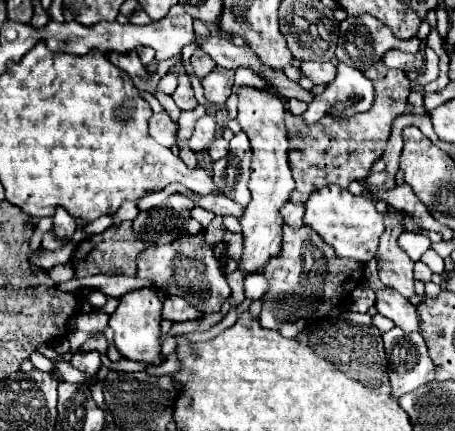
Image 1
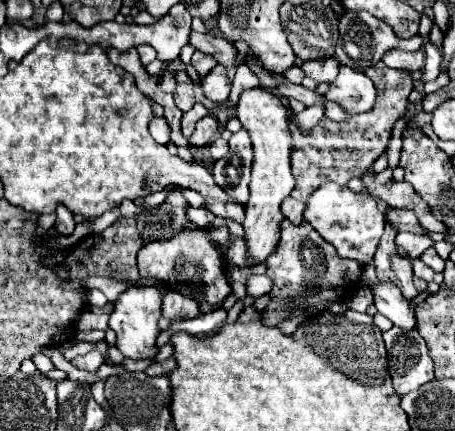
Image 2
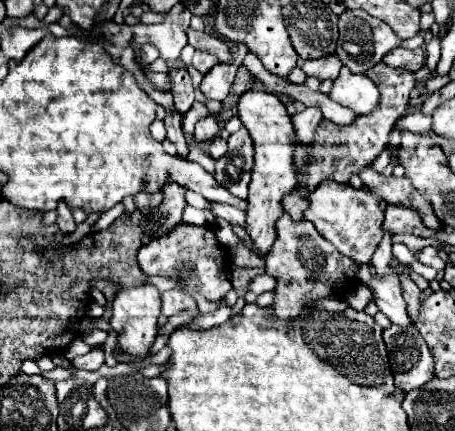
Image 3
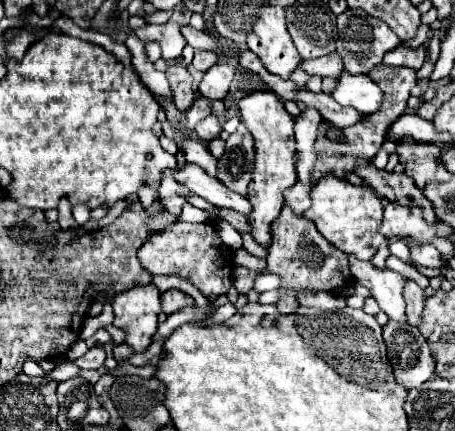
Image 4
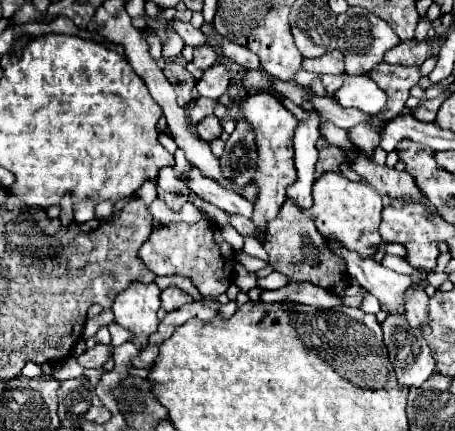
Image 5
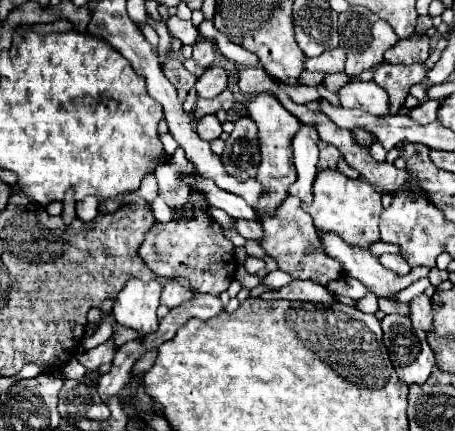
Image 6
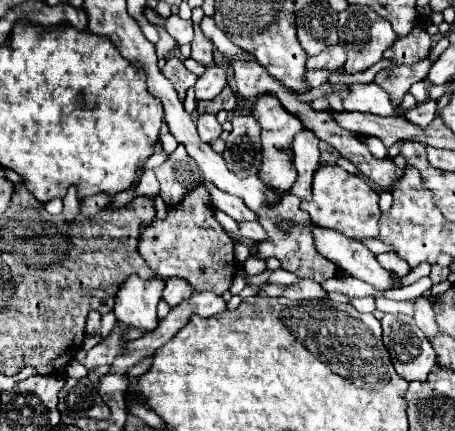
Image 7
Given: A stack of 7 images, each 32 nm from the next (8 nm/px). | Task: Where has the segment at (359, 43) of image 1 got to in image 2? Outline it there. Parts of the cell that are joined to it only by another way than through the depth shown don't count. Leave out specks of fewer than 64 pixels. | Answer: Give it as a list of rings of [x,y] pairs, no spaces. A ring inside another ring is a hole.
[[[346,12],[342,18],[340,18],[340,24],[338,24],[338,30],[340,30],[340,38],[336,42],[336,54],[334,58],[340,62],[340,64],[346,64],[358,72],[364,72],[366,68],[370,68],[372,64],[380,62],[382,56],[392,50],[392,48],[400,48],[400,50],[408,50],[408,52],[414,52],[422,46],[422,38],[420,36],[414,36],[410,40],[402,40],[398,38],[392,28],[388,24],[384,24],[382,20],[378,18],[372,18],[368,12],[360,12],[360,14],[350,14]]]

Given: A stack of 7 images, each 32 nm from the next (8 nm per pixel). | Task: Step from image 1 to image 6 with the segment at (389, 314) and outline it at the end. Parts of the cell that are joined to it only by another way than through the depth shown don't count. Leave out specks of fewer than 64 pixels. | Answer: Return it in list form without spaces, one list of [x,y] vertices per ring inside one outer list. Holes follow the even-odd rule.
[[[318,232],[318,234],[320,234],[322,246],[328,252],[328,256],[340,260],[344,264],[346,274],[360,280],[378,298],[396,302],[396,294],[400,290],[408,288],[412,282],[416,282],[422,276],[428,276],[428,272],[430,272],[428,268],[420,266],[420,268],[414,268],[406,276],[398,276],[392,270],[384,268],[378,262],[378,258],[372,256],[370,252],[360,252],[360,248],[348,248],[348,244],[344,244],[344,240],[340,240],[340,236],[324,234],[324,232]]]

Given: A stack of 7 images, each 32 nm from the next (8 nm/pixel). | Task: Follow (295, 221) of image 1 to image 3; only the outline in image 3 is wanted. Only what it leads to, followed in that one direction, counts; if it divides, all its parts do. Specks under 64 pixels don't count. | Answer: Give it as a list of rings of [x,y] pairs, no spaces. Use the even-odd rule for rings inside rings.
[[[290,192],[288,196],[284,196],[284,204],[282,204],[284,212],[288,212],[294,220],[302,218],[302,212],[308,208],[308,200],[304,200],[300,194]]]

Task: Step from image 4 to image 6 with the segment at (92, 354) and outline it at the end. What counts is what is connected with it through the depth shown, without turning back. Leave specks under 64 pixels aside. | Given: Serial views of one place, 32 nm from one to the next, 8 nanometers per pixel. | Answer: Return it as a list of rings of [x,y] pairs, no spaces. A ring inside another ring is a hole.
[[[108,340],[106,344],[100,344],[100,346],[92,348],[92,350],[86,350],[86,352],[84,352],[84,356],[80,356],[78,360],[80,360],[80,364],[82,364],[82,366],[86,366],[88,370],[96,370],[96,368],[100,368],[102,364],[112,362],[114,352],[116,352],[114,340]]]

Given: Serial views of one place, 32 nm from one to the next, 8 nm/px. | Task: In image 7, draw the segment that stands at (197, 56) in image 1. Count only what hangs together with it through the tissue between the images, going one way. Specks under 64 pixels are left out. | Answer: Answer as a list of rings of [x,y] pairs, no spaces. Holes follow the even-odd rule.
[[[194,26],[194,42],[192,42],[192,58],[198,64],[212,64],[214,62],[214,44],[210,40],[206,40],[206,36],[200,32],[200,26]]]

